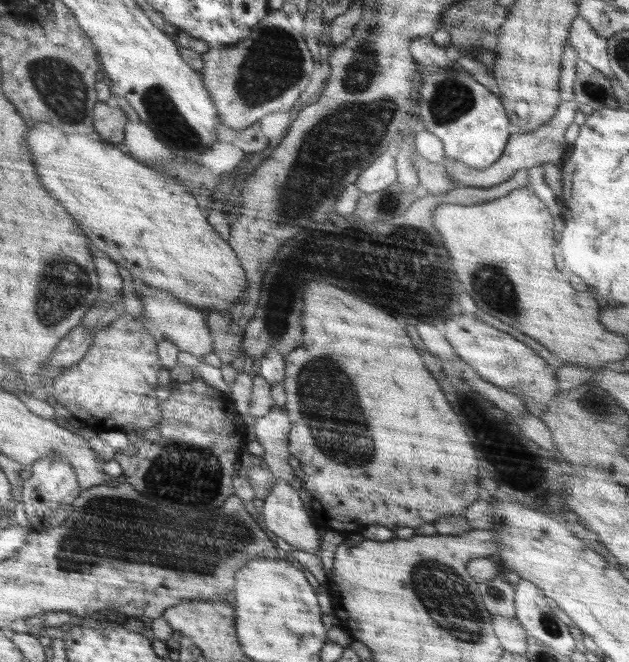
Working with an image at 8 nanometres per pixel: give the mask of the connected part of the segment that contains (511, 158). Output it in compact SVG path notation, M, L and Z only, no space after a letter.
M573 96L572 100L562 102L557 108L556 114L548 124L540 126L540 128L530 131L529 133L514 131L507 140L506 148L498 157L494 164L486 168L470 168L461 162L456 162L444 157L439 162L444 165L449 177L462 187L490 188L507 182L507 180L522 168L530 169L532 166L542 165L544 162L551 162L561 168L565 161L564 152L564 134L569 125L574 123L575 115L579 111L579 102Z

